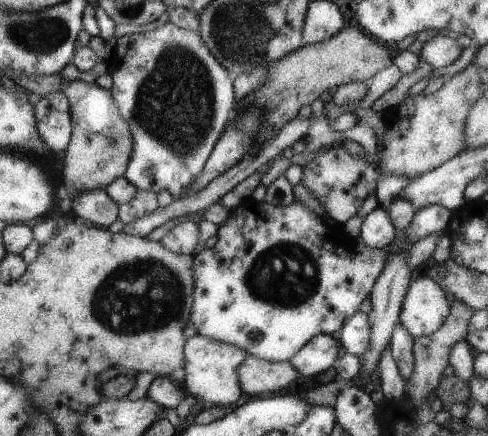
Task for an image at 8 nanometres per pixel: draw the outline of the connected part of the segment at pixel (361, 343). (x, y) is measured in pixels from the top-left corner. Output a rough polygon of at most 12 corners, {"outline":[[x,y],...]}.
{"outline":[[354,313],[340,331],[343,352],[360,358],[370,342],[368,314]]}

